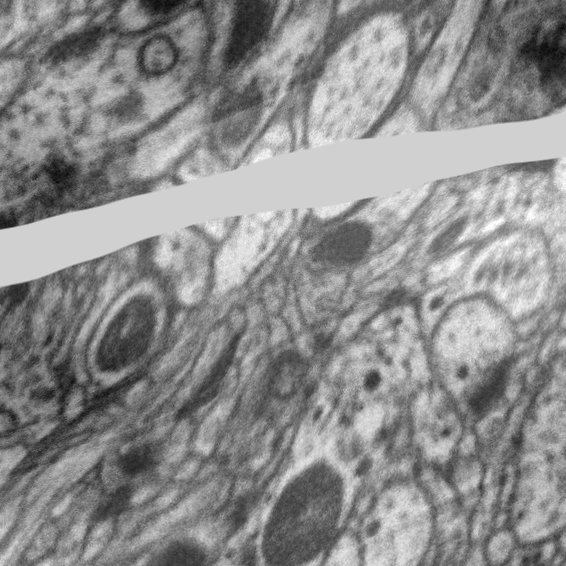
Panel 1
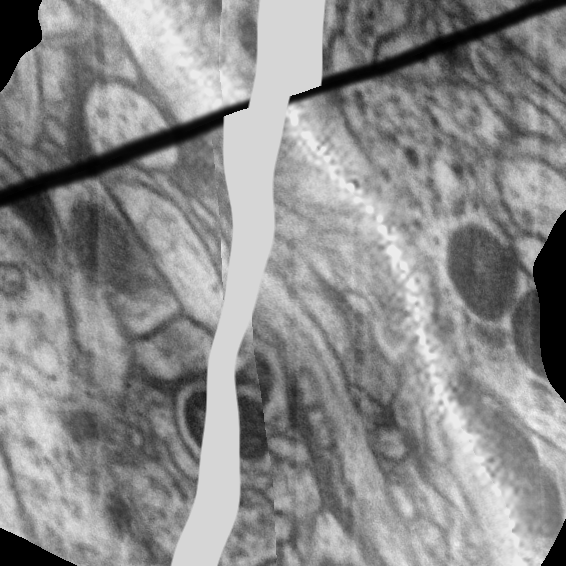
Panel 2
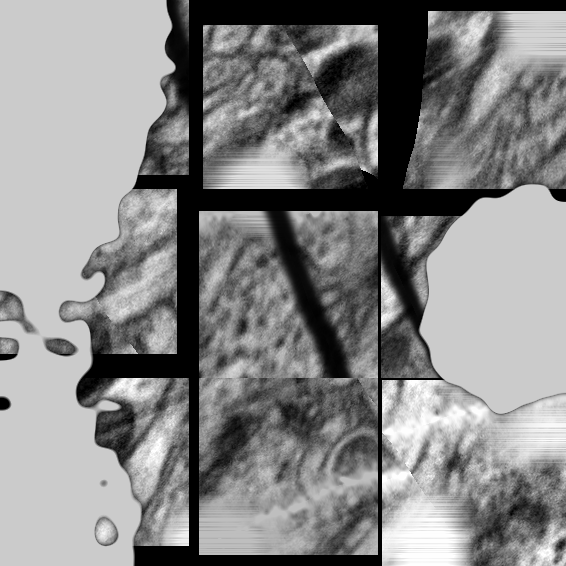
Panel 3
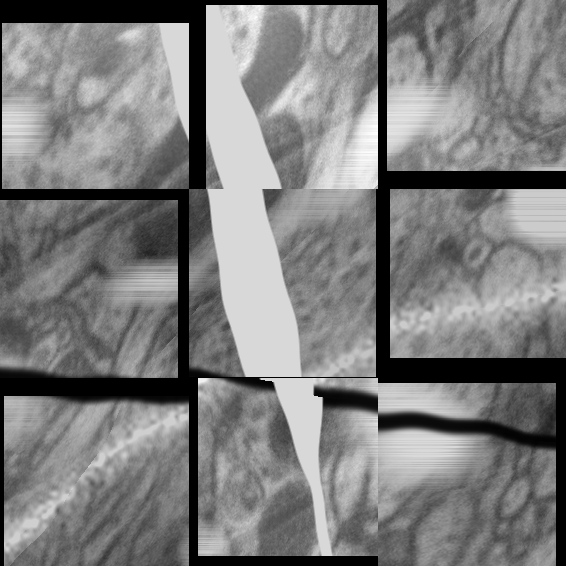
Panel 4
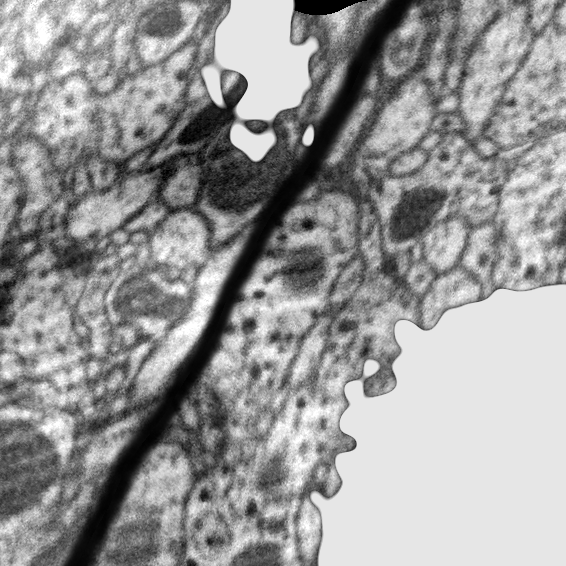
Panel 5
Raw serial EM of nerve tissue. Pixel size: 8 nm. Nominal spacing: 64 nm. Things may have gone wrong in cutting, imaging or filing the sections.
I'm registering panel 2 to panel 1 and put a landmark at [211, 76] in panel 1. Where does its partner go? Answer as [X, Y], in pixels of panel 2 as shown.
[51, 250]

